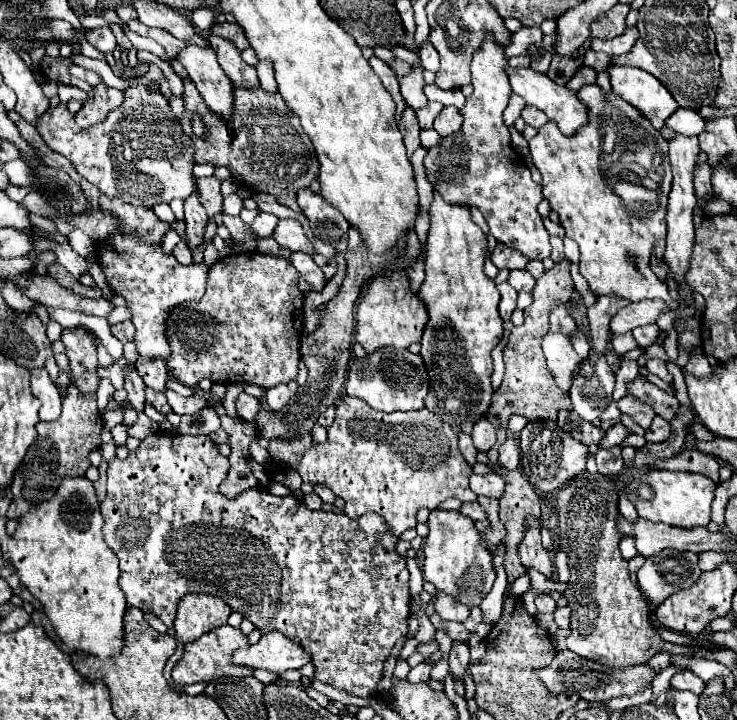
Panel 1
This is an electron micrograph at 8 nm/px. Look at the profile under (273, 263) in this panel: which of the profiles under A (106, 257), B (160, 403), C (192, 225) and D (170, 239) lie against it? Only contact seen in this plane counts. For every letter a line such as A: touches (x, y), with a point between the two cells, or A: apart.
A: touches (178, 306)
B: apart
C: apart
D: apart

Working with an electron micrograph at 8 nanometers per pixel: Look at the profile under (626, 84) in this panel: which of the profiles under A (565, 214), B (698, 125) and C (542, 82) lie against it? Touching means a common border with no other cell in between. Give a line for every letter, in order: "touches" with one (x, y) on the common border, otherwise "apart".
A: touches (637, 110)
B: touches (670, 116)
C: apart

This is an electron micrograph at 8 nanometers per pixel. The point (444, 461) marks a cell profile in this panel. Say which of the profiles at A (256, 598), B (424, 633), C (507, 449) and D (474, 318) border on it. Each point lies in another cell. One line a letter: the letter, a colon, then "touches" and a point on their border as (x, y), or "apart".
A: touches (374, 513)
B: apart
C: apart
D: touches (437, 416)

